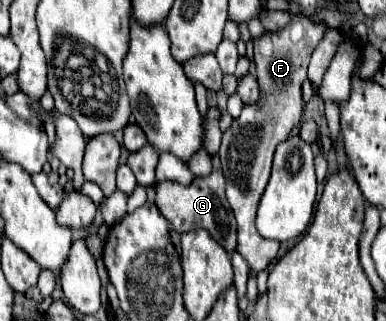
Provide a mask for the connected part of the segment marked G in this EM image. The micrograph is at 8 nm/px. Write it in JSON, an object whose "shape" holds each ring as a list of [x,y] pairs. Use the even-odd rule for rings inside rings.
{"shape":[[[218,157],[212,159],[212,173],[208,177],[200,177],[194,179],[192,185],[184,187],[180,183],[174,181],[165,181],[156,184],[156,207],[160,209],[160,213],[170,221],[172,229],[176,233],[188,233],[192,229],[206,229],[214,241],[218,241],[222,247],[226,247],[228,253],[236,251],[236,219],[232,213],[232,207],[226,199],[224,193],[224,175],[220,169],[220,161]]]}

